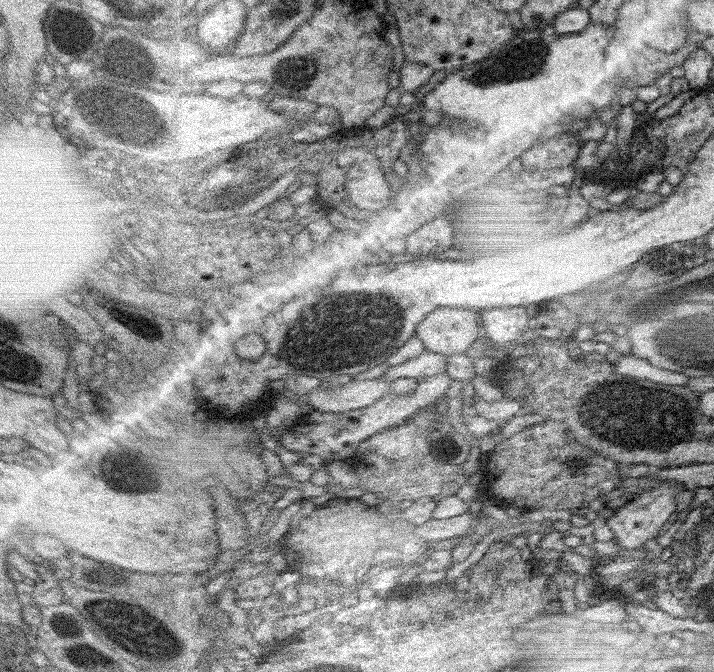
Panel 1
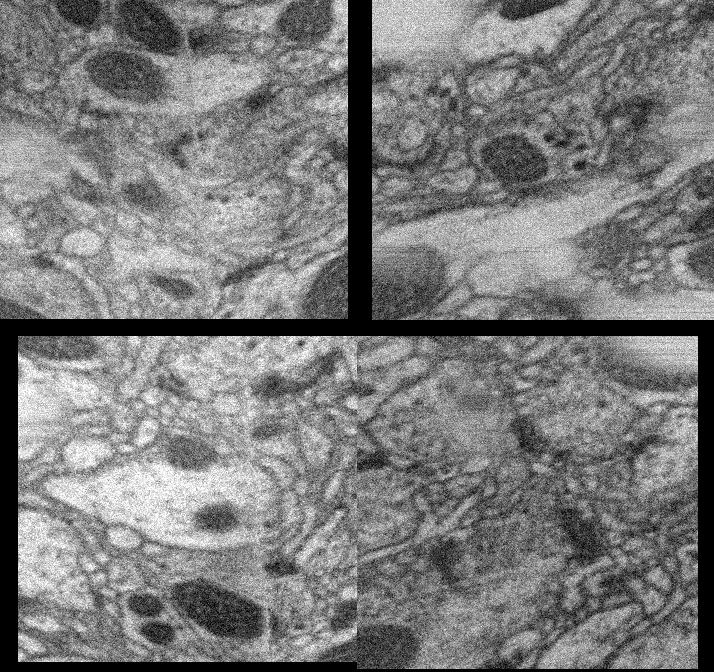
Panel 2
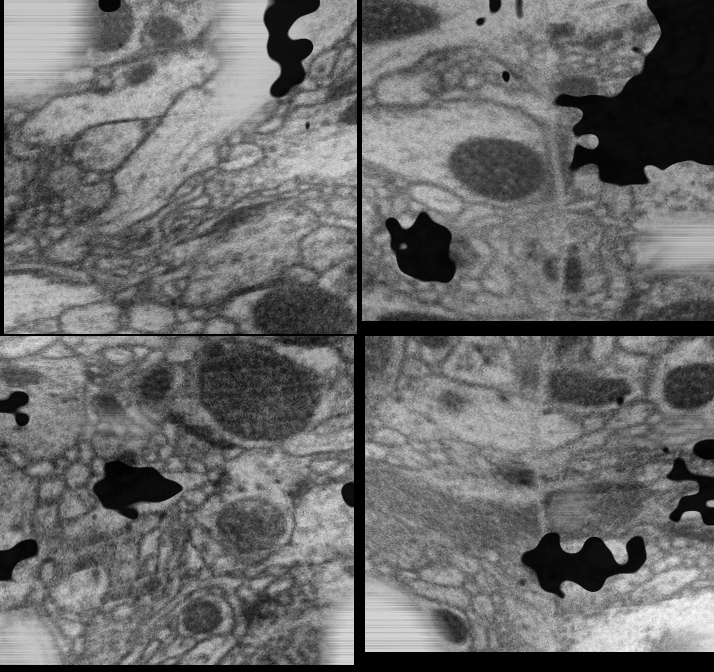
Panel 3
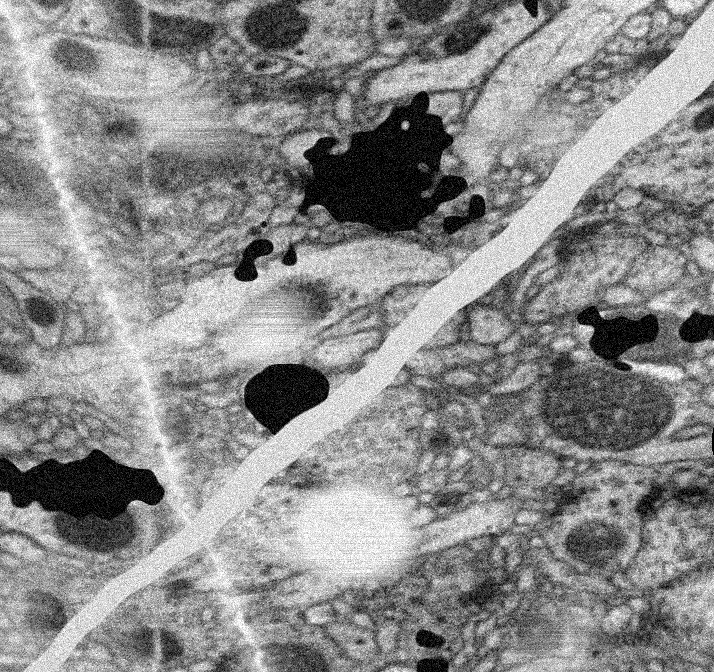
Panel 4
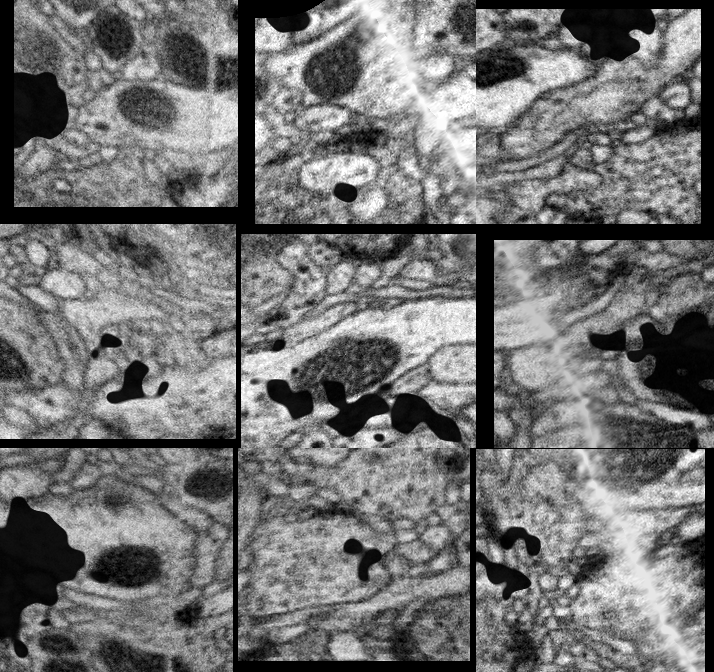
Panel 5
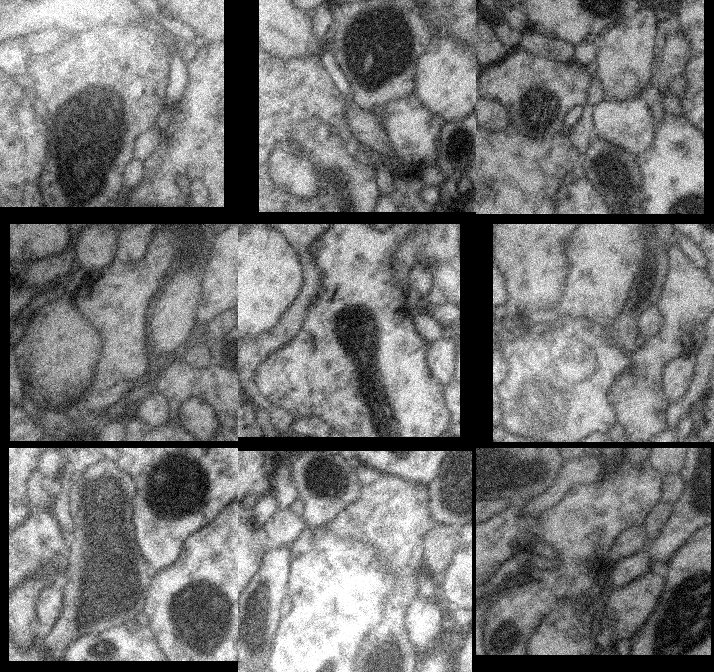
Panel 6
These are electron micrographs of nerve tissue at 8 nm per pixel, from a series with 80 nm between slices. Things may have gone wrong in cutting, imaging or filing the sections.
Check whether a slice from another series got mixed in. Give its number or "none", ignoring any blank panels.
6

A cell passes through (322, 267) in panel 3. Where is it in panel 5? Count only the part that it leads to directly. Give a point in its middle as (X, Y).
(688, 291)

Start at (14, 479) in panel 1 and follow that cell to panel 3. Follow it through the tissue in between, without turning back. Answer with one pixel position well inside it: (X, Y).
(407, 88)

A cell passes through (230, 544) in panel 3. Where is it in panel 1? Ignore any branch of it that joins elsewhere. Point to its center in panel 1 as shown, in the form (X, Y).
(641, 519)

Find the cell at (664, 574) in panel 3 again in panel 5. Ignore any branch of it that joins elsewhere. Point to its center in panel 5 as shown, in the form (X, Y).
(307, 328)

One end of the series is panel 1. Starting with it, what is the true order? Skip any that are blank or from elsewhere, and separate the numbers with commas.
1, 2, 5, 4, 3

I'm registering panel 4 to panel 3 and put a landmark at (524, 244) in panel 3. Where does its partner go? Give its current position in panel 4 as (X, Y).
(121, 611)

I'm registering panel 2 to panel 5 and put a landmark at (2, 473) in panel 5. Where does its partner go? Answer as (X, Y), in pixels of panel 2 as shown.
(72, 439)

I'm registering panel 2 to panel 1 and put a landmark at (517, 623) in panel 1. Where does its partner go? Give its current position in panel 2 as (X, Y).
(558, 570)

